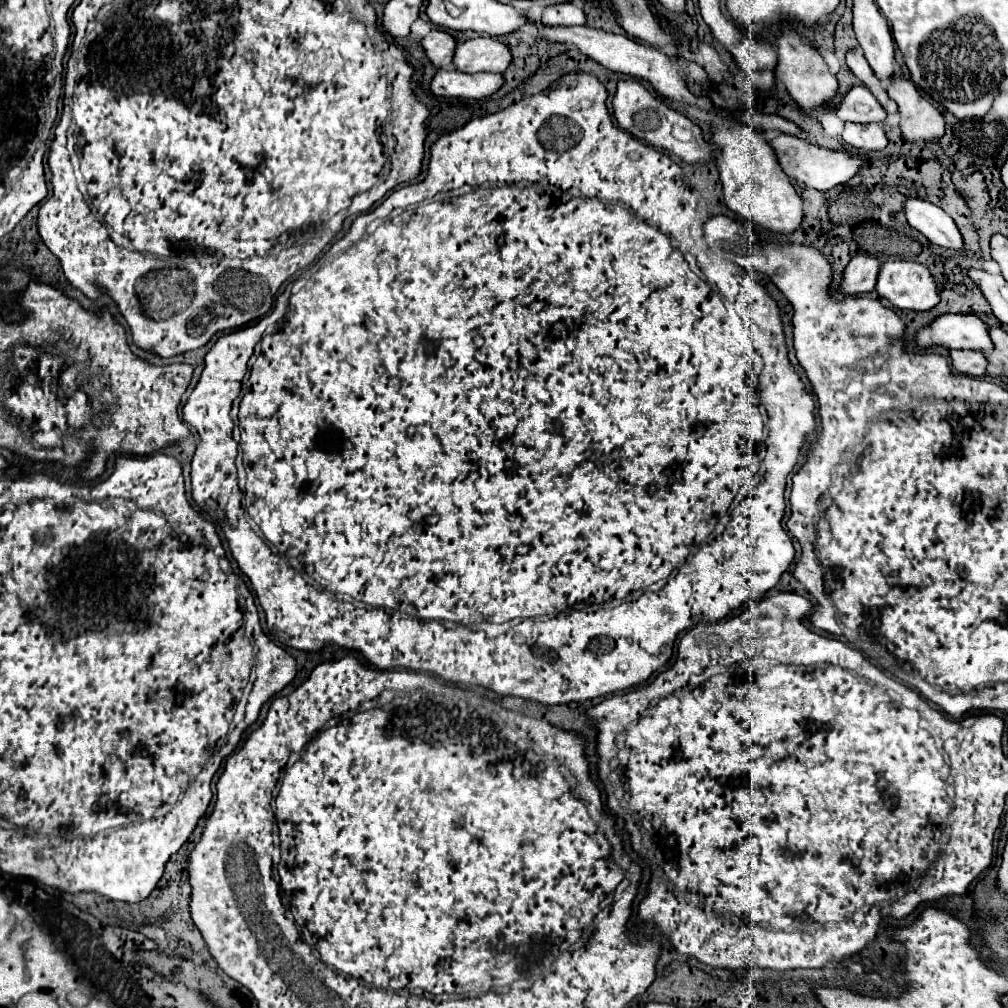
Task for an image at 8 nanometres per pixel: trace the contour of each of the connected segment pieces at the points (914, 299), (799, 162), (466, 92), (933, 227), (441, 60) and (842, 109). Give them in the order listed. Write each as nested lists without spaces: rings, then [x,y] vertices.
[[[893,260],[885,262],[877,276],[877,294],[897,308],[929,310],[939,302],[937,286],[923,264]]]
[[[781,134],[781,136],[773,138],[773,140],[769,140],[769,144],[775,150],[779,166],[783,168],[783,172],[793,182],[797,182],[799,186],[821,190],[821,192],[827,192],[827,190],[835,188],[837,184],[847,182],[851,176],[855,176],[855,172],[861,166],[859,158],[853,158],[853,156],[841,152],[841,150],[827,150],[827,148],[821,148],[817,144],[811,144],[811,142],[807,144],[807,140],[799,140],[795,136]]]
[[[437,70],[429,90],[445,98],[485,98],[503,84],[501,74],[463,74],[459,70]]]
[[[907,200],[905,204],[907,222],[919,230],[931,244],[941,248],[951,248],[957,252],[965,250],[963,238],[953,222],[953,218],[939,206],[925,200]]]
[[[431,30],[423,40],[423,50],[429,58],[429,62],[435,66],[435,68],[443,68],[443,66],[449,66],[451,64],[451,58],[453,58],[453,50],[455,50],[455,40],[449,32],[445,30]]]
[[[865,86],[851,88],[835,114],[845,122],[857,122],[857,124],[881,122],[887,116],[881,104],[875,100],[875,96],[871,96],[871,92]]]

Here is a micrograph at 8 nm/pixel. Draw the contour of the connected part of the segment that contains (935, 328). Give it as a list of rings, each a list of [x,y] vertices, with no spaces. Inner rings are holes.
[[[941,314],[927,326],[921,326],[913,336],[917,348],[969,348],[991,352],[993,344],[987,334],[987,324],[975,314]]]

